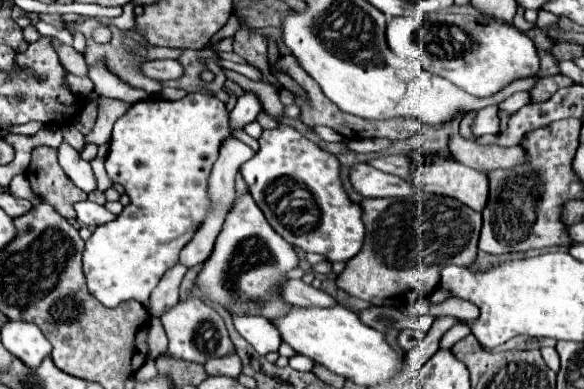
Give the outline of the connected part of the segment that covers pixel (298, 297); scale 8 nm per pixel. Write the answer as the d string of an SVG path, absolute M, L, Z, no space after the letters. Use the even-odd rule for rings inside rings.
M284 280L282 284L282 298L288 304L300 306L334 306L334 298L322 290L316 290L302 280Z

